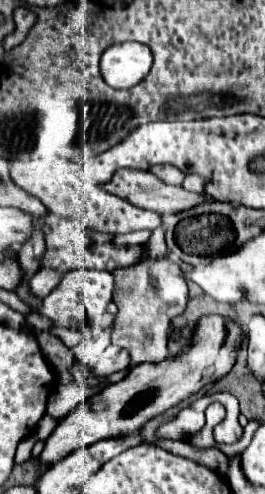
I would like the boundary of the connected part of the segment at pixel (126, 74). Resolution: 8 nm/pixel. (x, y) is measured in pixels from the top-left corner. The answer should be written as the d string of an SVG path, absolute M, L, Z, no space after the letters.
M120 42L110 46L100 58L100 72L112 88L132 88L140 84L152 68L152 52L140 42Z

